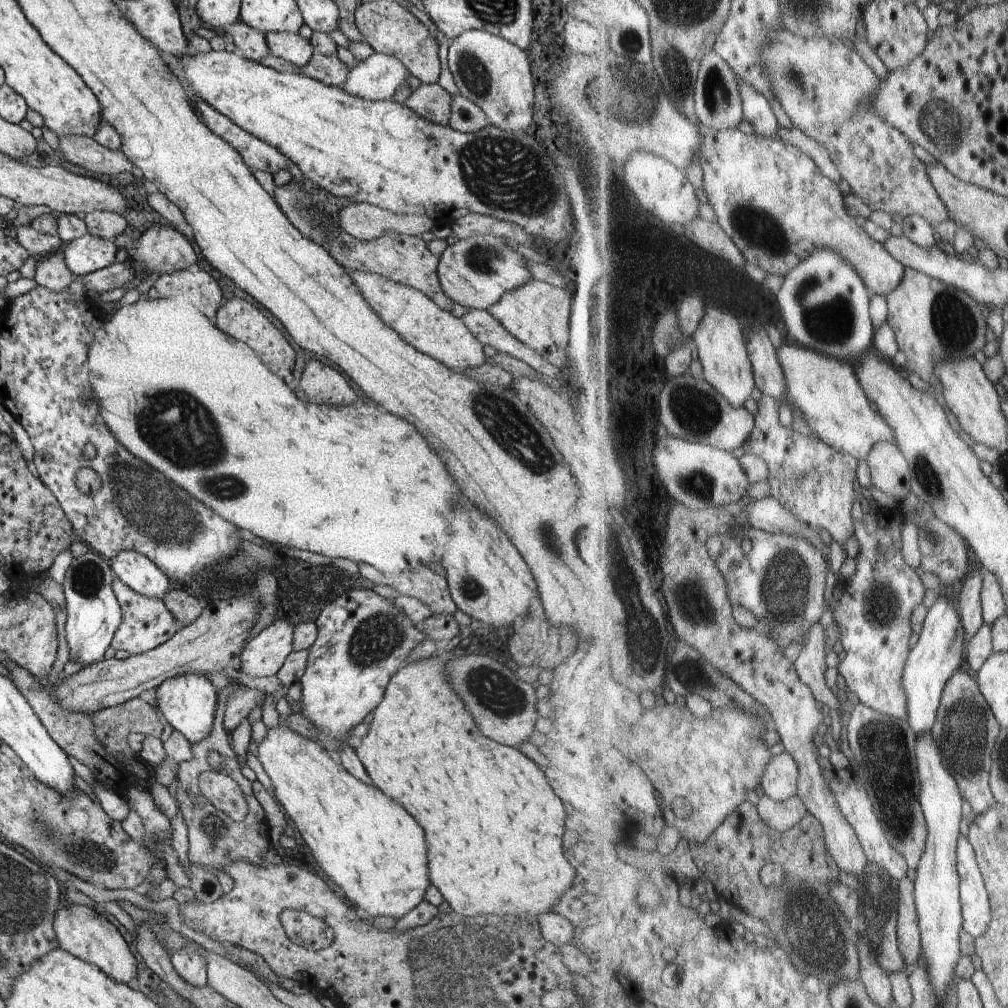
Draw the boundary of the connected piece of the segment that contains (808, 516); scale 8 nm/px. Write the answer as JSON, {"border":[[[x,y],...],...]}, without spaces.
{"border":[[[764,394],[758,405],[758,426],[744,450],[763,457],[768,464],[771,497],[785,503],[786,508],[805,523],[817,529],[826,528],[832,534],[832,540],[846,546],[858,527],[854,508],[862,494],[857,482],[860,459],[851,453],[840,452],[816,435],[802,433],[794,426],[784,426],[780,422],[783,402],[776,396]]]}

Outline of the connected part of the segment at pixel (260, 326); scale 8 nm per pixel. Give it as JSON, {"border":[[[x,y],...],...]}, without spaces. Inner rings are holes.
{"border":[[[232,298],[228,302],[224,300],[217,312],[216,324],[224,334],[248,344],[276,376],[280,376],[286,382],[288,378],[294,380],[294,356],[296,356],[294,348],[284,334],[254,304],[240,298]]]}

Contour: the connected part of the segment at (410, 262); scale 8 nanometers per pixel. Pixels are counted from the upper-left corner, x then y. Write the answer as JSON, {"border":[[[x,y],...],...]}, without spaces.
{"border":[[[340,232],[330,238],[326,249],[337,263],[348,268],[350,272],[362,270],[381,274],[394,282],[418,289],[441,309],[449,311],[452,308],[453,300],[444,294],[437,277],[439,256],[432,254],[427,242],[420,237],[388,233],[380,236],[378,240],[366,241]]]}

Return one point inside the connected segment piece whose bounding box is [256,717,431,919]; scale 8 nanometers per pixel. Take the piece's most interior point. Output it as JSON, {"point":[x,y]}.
{"point":[373,850]}

